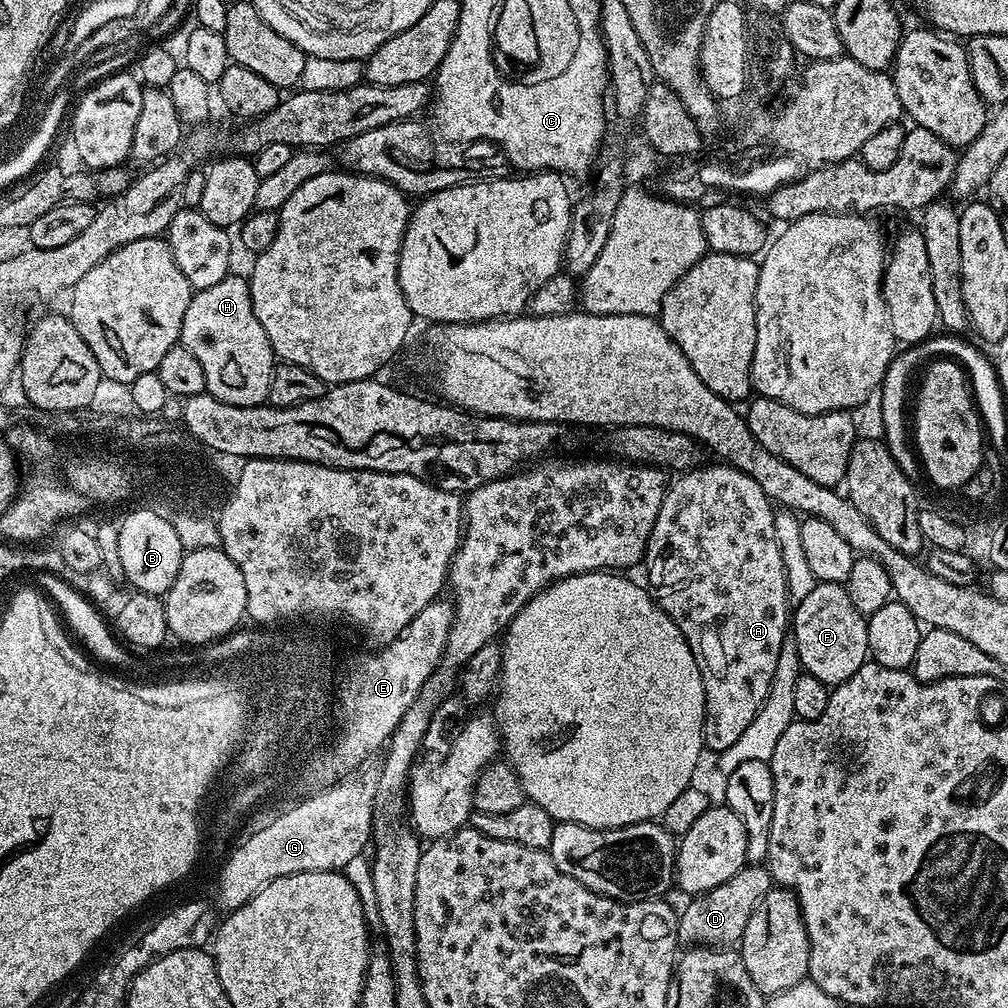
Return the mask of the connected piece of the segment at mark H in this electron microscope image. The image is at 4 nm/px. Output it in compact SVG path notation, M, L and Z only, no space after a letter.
M230 274L222 278L214 286L193 291L190 306L186 306L186 318L182 318L182 330L179 343L202 365L206 374L207 395L218 398L230 406L261 407L268 399L272 369L278 363L278 357L270 346L270 338L266 338L266 330L262 330L262 322L254 318L254 306L250 302L250 286L242 275Z

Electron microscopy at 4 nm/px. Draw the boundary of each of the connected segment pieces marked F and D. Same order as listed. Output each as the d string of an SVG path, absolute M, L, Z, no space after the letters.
M816 583L814 590L795 605L790 616L790 635L796 640L801 669L829 686L846 682L870 656L868 621L865 613L850 602L844 584Z
M752 862L743 868L734 878L722 882L722 886L714 886L714 890L702 892L698 896L693 896L687 902L684 912L679 913L676 922L676 939L684 946L732 946L740 941L742 934L746 930L746 922L750 922L750 914L754 914L754 906L768 891L774 887L772 875L768 873L767 867L759 863Z

